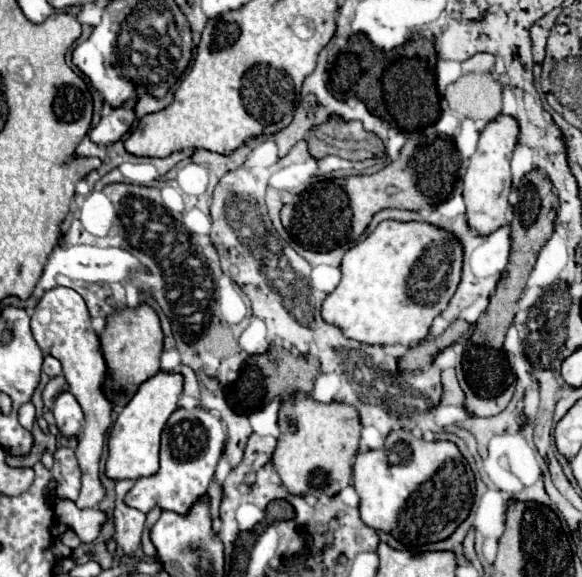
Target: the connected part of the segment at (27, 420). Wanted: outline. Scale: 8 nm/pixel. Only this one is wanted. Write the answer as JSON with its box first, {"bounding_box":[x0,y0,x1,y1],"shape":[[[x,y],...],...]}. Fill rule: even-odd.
{"bounding_box":[18,402,36,430],"shape":[[[32,402],[22,404],[20,410],[18,410],[18,420],[20,420],[20,424],[22,424],[26,430],[32,430],[34,418],[36,418],[36,416],[34,416],[34,404],[32,404]]]}

